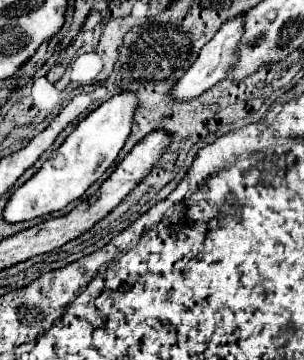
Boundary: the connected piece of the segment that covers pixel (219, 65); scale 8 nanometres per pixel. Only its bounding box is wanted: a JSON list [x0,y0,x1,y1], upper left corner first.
[171,16,243,102]

